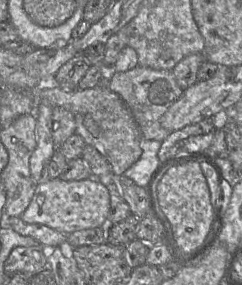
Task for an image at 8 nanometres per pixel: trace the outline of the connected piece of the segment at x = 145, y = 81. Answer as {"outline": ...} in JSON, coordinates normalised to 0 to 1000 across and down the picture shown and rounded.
{"outline":[[[579,228],[512,253],[479,253],[467,242],[442,246],[446,281],[434,291],[533,375],[579,453],[587,484],[678,495],[702,467],[669,446],[661,418],[760,319],[731,295],[711,246],[645,246]]]}

